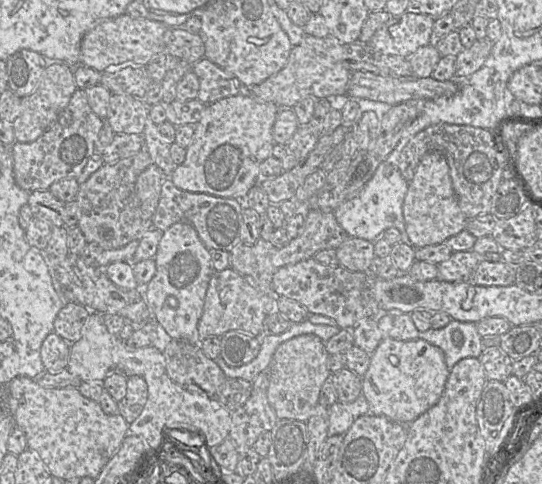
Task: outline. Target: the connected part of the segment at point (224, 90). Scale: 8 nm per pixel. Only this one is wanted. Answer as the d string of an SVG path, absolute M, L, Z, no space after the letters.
M203 58L191 66L199 79L196 100L209 105L223 98L235 96L245 90L230 72Z

